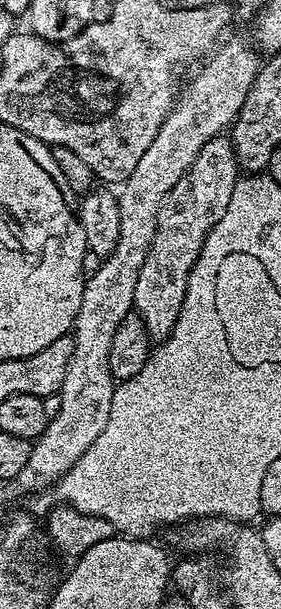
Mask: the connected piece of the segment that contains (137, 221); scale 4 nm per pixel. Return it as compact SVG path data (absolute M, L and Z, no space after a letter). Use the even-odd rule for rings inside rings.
M239 38L226 42L202 63L203 71L192 80L191 87L188 90L186 87L180 93L175 107L169 116L165 116L165 124L161 124L161 132L157 132L153 144L149 144L147 151L141 155L137 168L133 168L126 182L122 183L120 190L123 191L118 191L121 236L117 236L117 244L109 257L98 263L99 270L92 274L90 271L84 281L81 308L75 317L71 334L73 360L69 360L65 384L61 384L58 392L61 396L61 412L50 418L43 435L34 439L29 464L25 464L17 479L17 485L23 490L54 487L57 479L77 460L81 460L81 456L85 456L89 444L93 444L97 436L105 432L117 385L109 368L109 347L113 344L117 324L121 324L121 320L132 313L139 273L145 264L145 256L149 256L153 232L157 232L157 212L165 196L169 196L173 184L177 184L193 160L197 160L197 152L201 152L209 140L220 137L234 123L235 117L241 112L241 104L245 104L245 96L249 96L249 88L253 88L253 80L261 65L260 55L254 45L246 46Z

